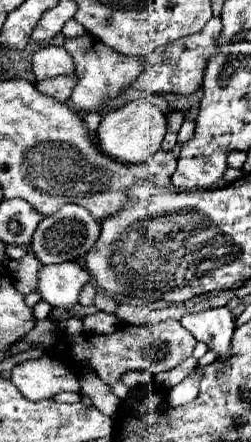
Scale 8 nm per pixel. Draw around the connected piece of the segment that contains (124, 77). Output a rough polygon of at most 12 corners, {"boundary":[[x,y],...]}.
{"boundary":[[80,35],[64,41],[76,65],[72,105],[106,111],[142,73],[144,57]]}

